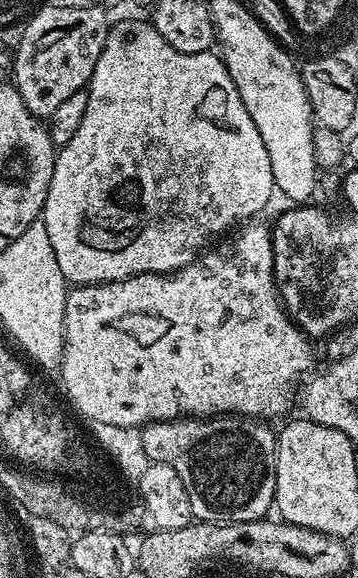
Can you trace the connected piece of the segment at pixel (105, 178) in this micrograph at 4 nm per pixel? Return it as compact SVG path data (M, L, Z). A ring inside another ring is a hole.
M116 21L110 27L104 48L85 89L87 92L85 116L81 116L81 125L77 128L77 132L73 132L73 140L58 147L53 180L49 184L49 192L45 196L41 215L41 221L53 246L53 253L57 256L58 267L61 268L68 283L75 286L98 286L101 282L120 282L138 274L171 274L175 270L185 268L236 224L254 219L251 217L261 213L266 208L271 194L276 193L273 164L269 164L269 152L265 152L265 140L261 140L261 132L257 132L257 124L253 124L249 112L245 112L245 104L241 104L241 96L218 53L182 54L177 52L177 48L173 48L173 44L165 40L165 36L161 36L161 32L155 30L150 21L119 23Z

